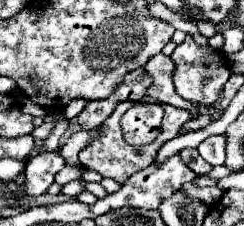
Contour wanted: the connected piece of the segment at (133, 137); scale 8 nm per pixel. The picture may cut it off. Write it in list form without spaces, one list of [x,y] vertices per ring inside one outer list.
[[[136,103],[122,117],[122,135],[130,145],[146,145],[161,131],[164,111],[158,104]]]

